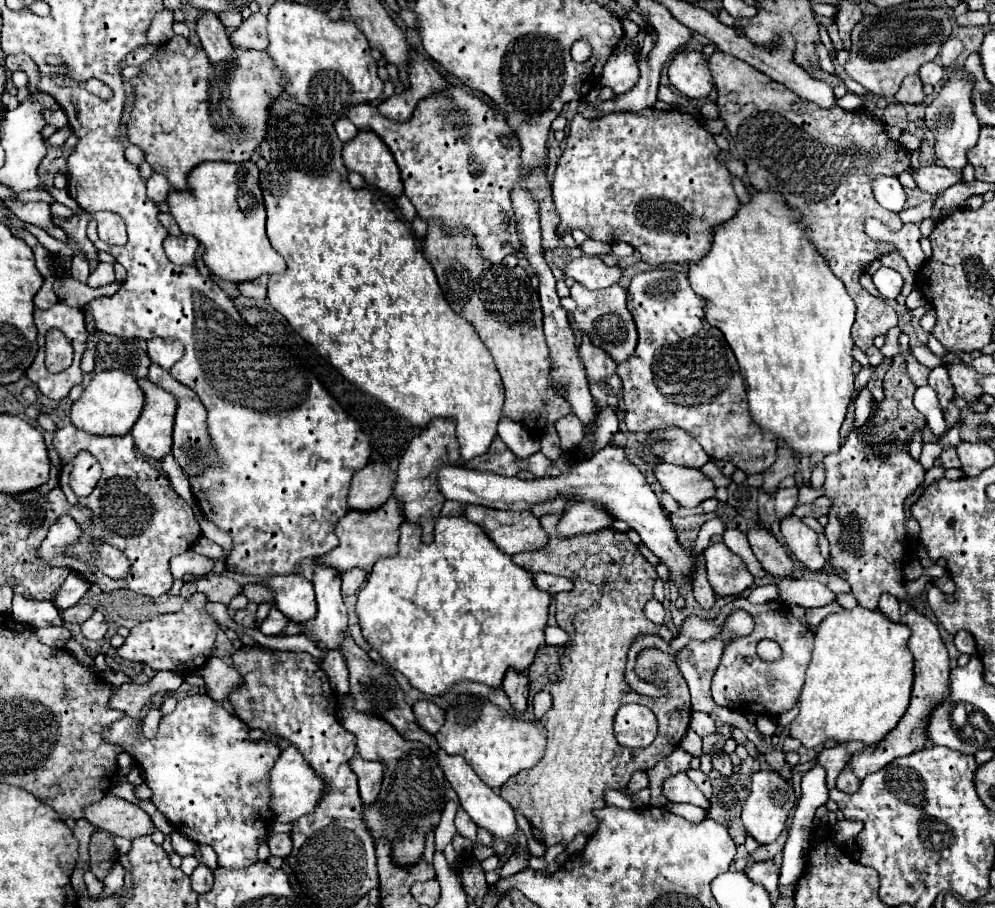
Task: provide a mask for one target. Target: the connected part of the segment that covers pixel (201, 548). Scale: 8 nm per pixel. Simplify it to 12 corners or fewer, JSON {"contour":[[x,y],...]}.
{"contour":[[204,538],[192,550],[210,556],[216,562],[224,560],[222,548]]}

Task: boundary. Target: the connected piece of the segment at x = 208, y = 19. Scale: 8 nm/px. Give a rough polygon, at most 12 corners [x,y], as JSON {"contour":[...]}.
{"contour":[[200,12],[196,34],[210,62],[232,54],[226,28],[210,12]]}

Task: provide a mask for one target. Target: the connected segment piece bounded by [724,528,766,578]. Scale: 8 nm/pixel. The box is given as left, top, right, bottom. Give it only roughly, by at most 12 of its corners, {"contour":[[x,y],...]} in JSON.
{"contour":[[728,528],[724,544],[746,562],[756,578],[766,578],[744,532]]}

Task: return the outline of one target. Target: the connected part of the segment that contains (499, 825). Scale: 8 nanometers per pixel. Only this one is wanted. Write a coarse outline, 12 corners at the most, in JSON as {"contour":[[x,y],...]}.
{"contour":[[462,756],[438,764],[462,808],[492,836],[516,836],[514,810]]}

